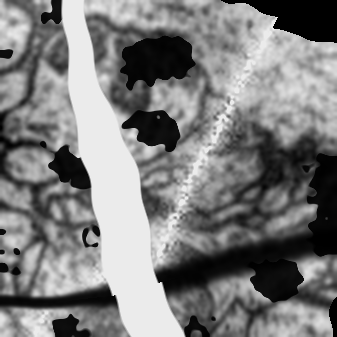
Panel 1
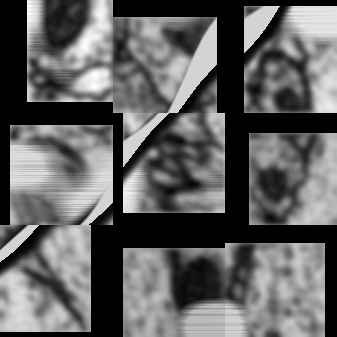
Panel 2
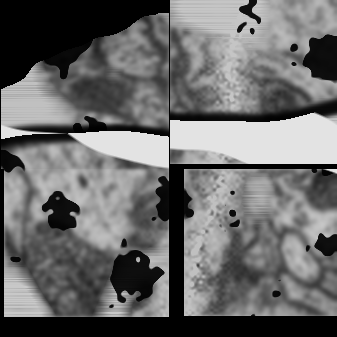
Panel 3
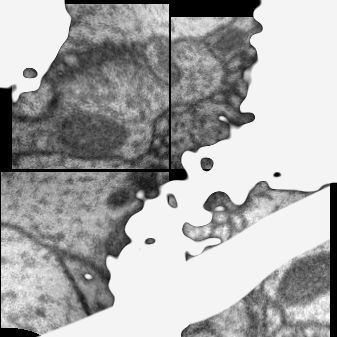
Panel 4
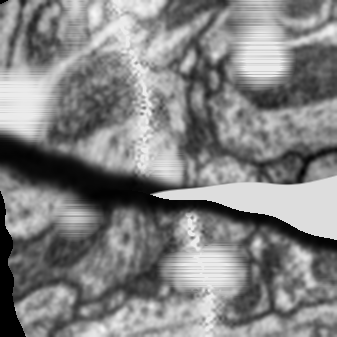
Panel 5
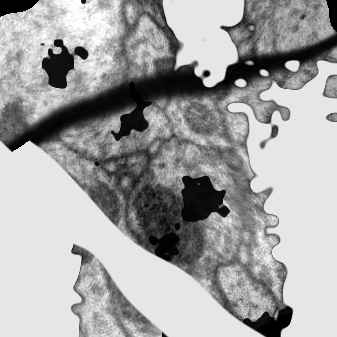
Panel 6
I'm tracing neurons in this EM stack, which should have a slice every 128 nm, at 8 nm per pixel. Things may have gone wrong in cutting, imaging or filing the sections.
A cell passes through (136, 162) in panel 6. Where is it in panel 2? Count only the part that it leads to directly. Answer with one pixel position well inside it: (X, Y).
(199, 174)

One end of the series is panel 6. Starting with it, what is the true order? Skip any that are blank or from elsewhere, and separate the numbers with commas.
6, 4, 2, 5, 3, 1

